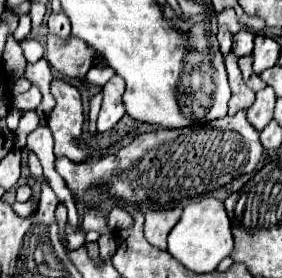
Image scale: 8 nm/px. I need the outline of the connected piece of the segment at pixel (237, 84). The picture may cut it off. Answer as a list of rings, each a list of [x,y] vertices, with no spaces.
[[[226,66],[228,70],[228,80],[230,80],[230,88],[232,88],[232,98],[228,104],[228,114],[236,114],[238,110],[248,110],[254,104],[254,92],[244,84],[240,68],[238,66]]]

